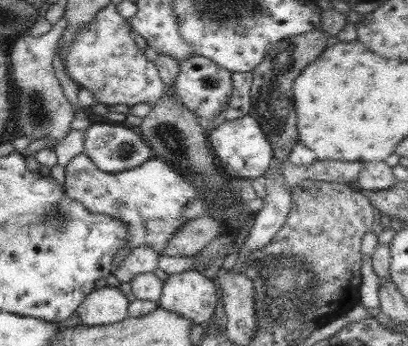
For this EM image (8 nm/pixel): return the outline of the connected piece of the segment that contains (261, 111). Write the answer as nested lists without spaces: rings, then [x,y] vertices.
[[[315,28],[306,34],[291,36],[274,45],[264,61],[254,69],[254,83],[250,91],[250,112],[265,132],[266,138],[270,141],[273,150],[273,158],[289,158],[289,152],[298,141],[298,130],[296,130],[296,108],[294,108],[294,94],[292,86],[296,76],[302,74],[302,70],[314,62],[320,52],[331,42],[330,36],[324,34],[319,28]]]

